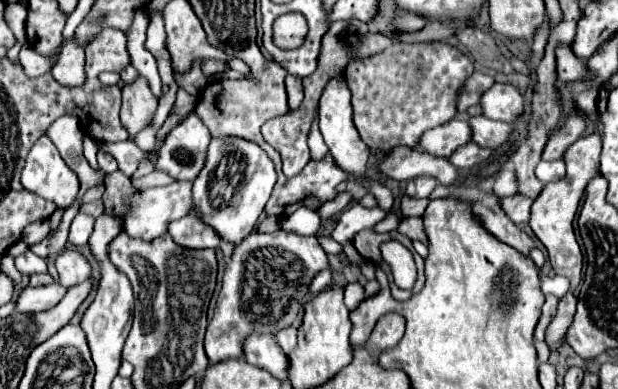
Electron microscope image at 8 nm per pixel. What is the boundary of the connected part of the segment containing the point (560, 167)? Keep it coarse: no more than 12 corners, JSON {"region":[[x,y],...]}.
{"region":[[541,161],[535,175],[541,183],[565,177],[565,163]]}

